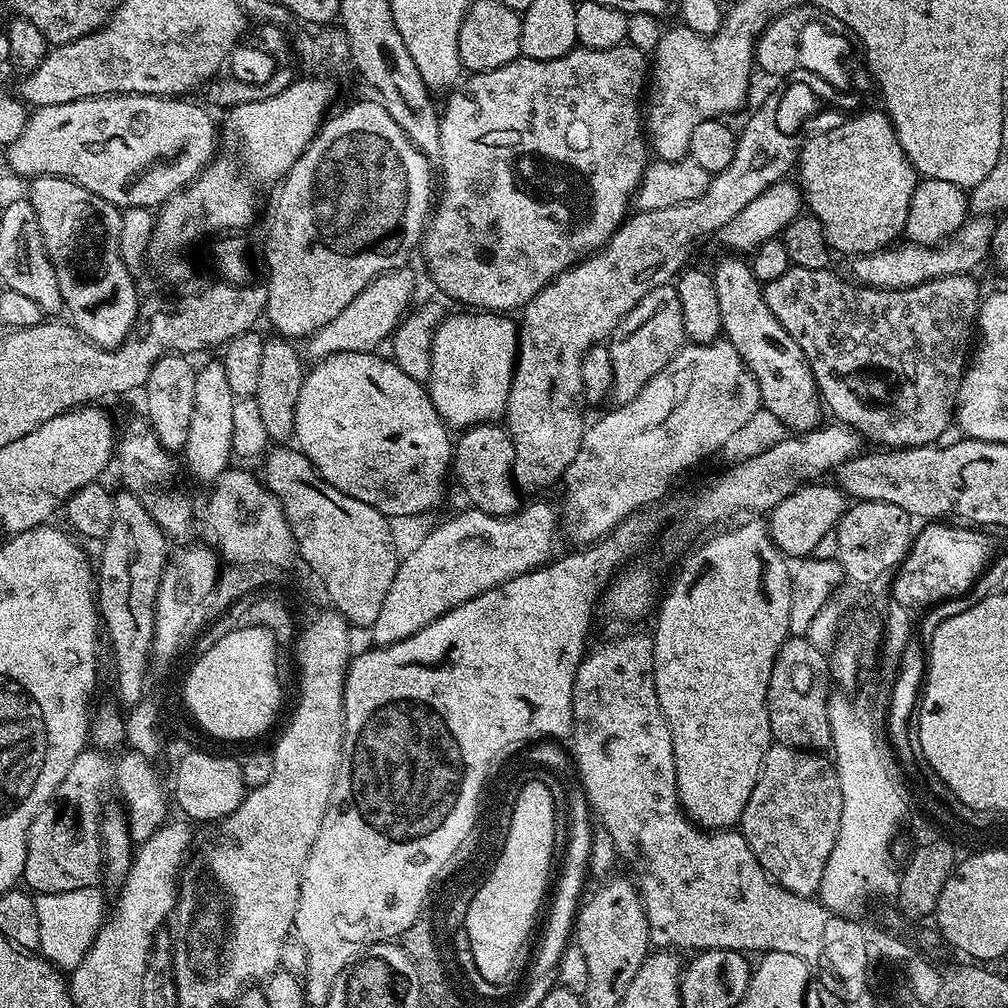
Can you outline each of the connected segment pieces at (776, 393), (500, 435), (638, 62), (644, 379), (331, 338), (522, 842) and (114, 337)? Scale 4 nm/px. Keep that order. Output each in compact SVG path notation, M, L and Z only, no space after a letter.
M728 254L716 264L716 269L711 269L710 275L714 282L714 290L718 293L718 310L722 310L722 336L728 343L738 350L748 369L752 371L752 377L758 382L760 402L763 411L769 412L776 420L781 420L786 427L792 428L797 433L810 432L814 428L821 427L820 412L822 413L822 401L816 386L816 379L812 373L812 366L804 356L804 351L786 334L782 322L770 314L770 306L766 306L766 298L761 281L754 278L752 265L747 259L736 254Z
M496 422L476 424L473 428L463 429L457 436L460 437L455 437L454 440L451 467L454 469L454 476L460 479L460 484L464 487L465 494L468 495L467 503L491 516L511 516L521 507L522 499L520 500L521 493L514 483L512 463L516 455L507 427Z
M627 42L607 48L590 50L579 46L567 52L562 58L553 60L530 60L521 58L498 70L478 72L469 75L451 93L448 105L443 105L440 117L440 158L438 172L444 175L444 189L439 189L426 235L422 240L422 253L428 263L432 280L452 300L469 304L472 310L487 310L497 314L511 313L511 308L523 309L547 284L561 276L567 268L600 251L610 237L620 229L629 215L636 189L644 177L644 170L650 163L650 145L646 139L646 129L642 123L640 95L645 95L646 81L650 76L650 60L646 52Z
M665 286L650 290L630 314L620 320L620 325L612 331L607 341L610 350L610 362L614 362L614 383L610 393L617 405L633 400L662 370L680 353L686 343L684 323L682 322L682 302L678 298L675 287Z
M410 268L384 272L374 279L358 294L346 309L338 314L326 326L312 334L309 350L313 359L321 360L334 353L358 353L375 351L378 344L384 343L400 324L411 305L410 298L414 292L414 274Z
M543 779L526 782L520 791L518 811L512 820L512 836L507 836L504 848L504 860L498 862L496 876L482 885L480 896L472 904L472 912L466 917L466 931L472 932L472 947L478 958L480 969L486 970L498 978L510 971L510 965L518 960L519 948L526 942L528 924L533 921L532 914L536 909L536 900L542 896L544 876L550 869L551 854L554 850L554 799L550 787Z
M57 176L35 177L30 184L30 199L34 214L38 214L38 226L42 230L48 257L58 274L64 308L72 315L71 323L99 348L117 348L136 325L140 311L140 300L136 296L137 281L126 270L126 262L122 262L120 253L121 209L98 198L98 194L90 194L90 190Z

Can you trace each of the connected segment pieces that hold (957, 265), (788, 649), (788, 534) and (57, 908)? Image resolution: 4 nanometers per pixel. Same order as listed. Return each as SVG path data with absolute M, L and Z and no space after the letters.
M989 214L987 216L972 216L971 218L964 221L964 226L959 228L959 230L954 233L953 236L948 237L940 244L914 244L911 242L901 243L899 246L892 247L889 246L879 252L869 252L866 256L857 256L851 261L852 263L852 273L850 273L851 279L856 282L863 282L869 288L913 288L918 286L922 282L927 280L933 280L934 278L940 278L942 276L949 276L950 274L972 274L977 270L976 267L983 262L984 259L989 259L990 253L992 252L992 241L996 238L996 225L998 223L997 217L995 215Z
M803 636L784 641L774 658L768 683L768 717L772 739L777 744L807 750L824 750L832 743L827 706L830 697L830 660Z
M809 482L798 487L770 509L769 516L772 517L766 520L768 533L785 557L811 557L814 546L825 537L827 531L835 529L842 514L850 507L849 497L845 496L839 486L824 483L828 482Z
M99 887L83 888L82 890L66 890L58 894L39 893L35 897L38 910L38 952L50 961L61 973L71 974L82 962L85 952L96 937L96 932L106 920L106 904Z

